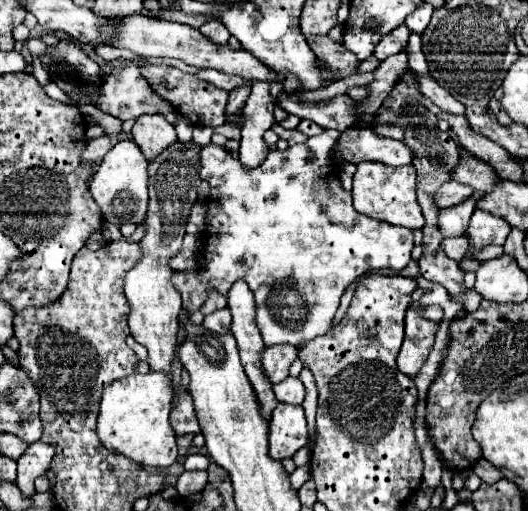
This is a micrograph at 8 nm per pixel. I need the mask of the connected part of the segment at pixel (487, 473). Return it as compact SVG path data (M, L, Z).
M480 458L472 467L474 473L488 485L493 485L498 480L504 478L498 468L495 468L490 462L484 458Z

